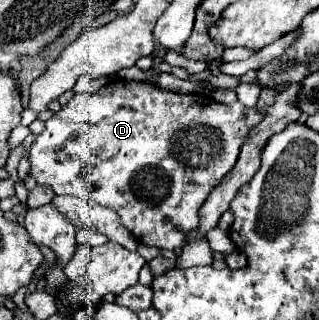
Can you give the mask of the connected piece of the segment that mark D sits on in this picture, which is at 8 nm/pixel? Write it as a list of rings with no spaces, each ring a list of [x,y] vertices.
[[[116,79],[96,93],[76,93],[44,123],[44,131],[28,151],[30,173],[38,185],[52,187],[56,195],[74,195],[114,209],[140,243],[174,251],[186,245],[190,231],[196,231],[202,203],[234,167],[244,137],[260,121],[262,113],[256,107],[246,109],[240,101],[220,105],[204,94],[180,95],[148,83]]]

